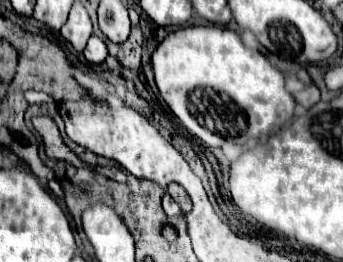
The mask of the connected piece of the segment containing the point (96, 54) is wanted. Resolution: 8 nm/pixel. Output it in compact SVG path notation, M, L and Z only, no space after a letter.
M91 35L85 51L83 51L85 59L93 65L101 65L105 59L107 59L107 47L103 43L103 39L99 39L97 35Z

